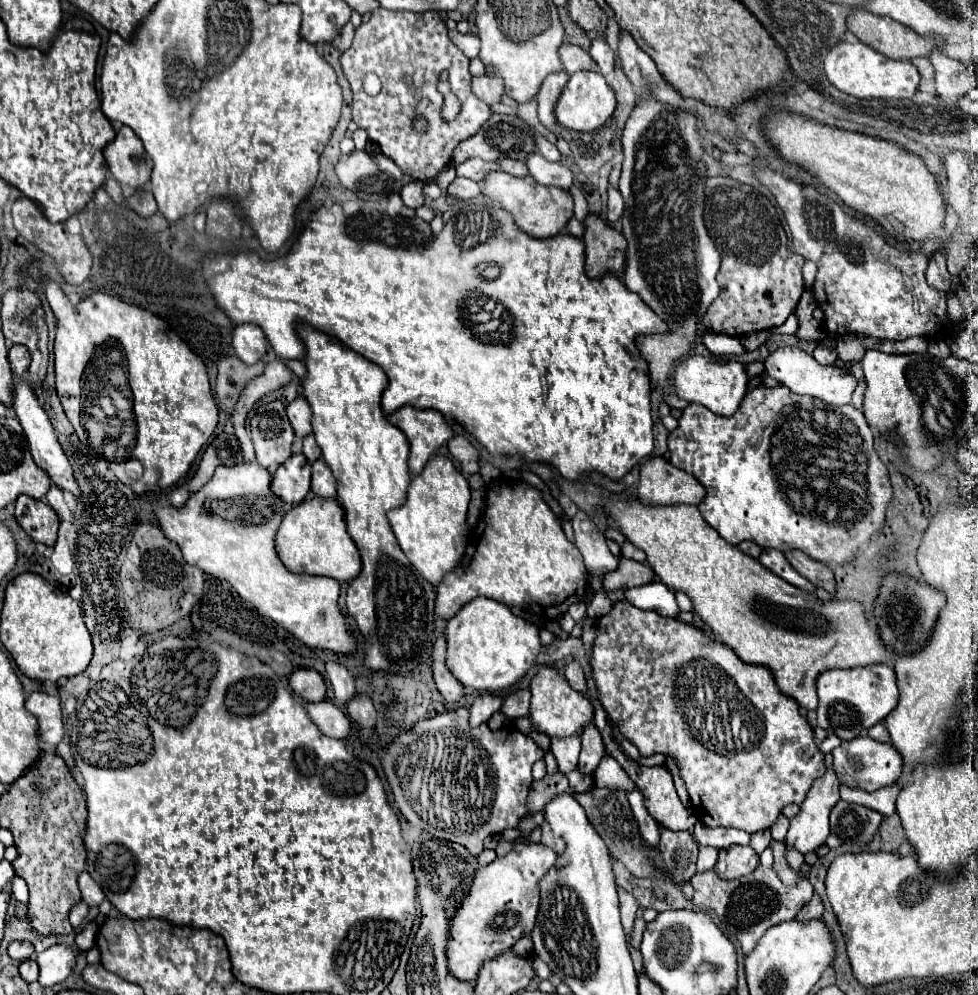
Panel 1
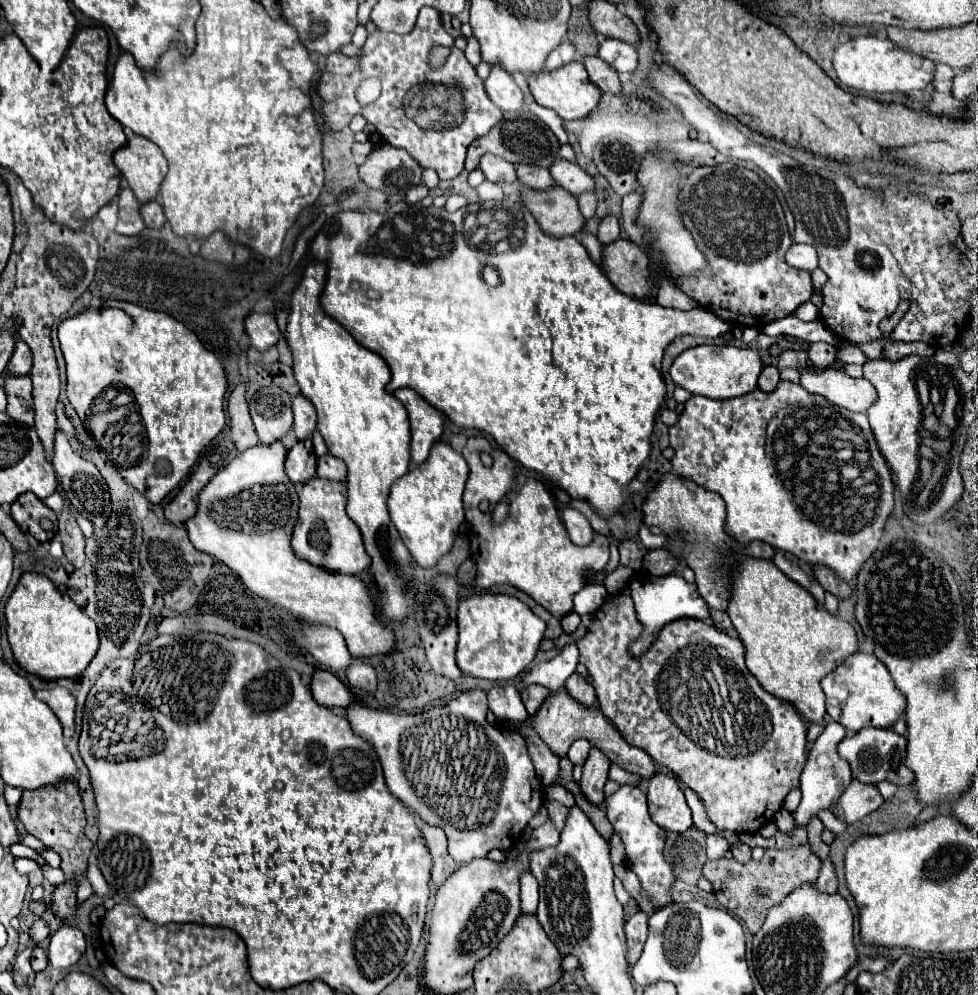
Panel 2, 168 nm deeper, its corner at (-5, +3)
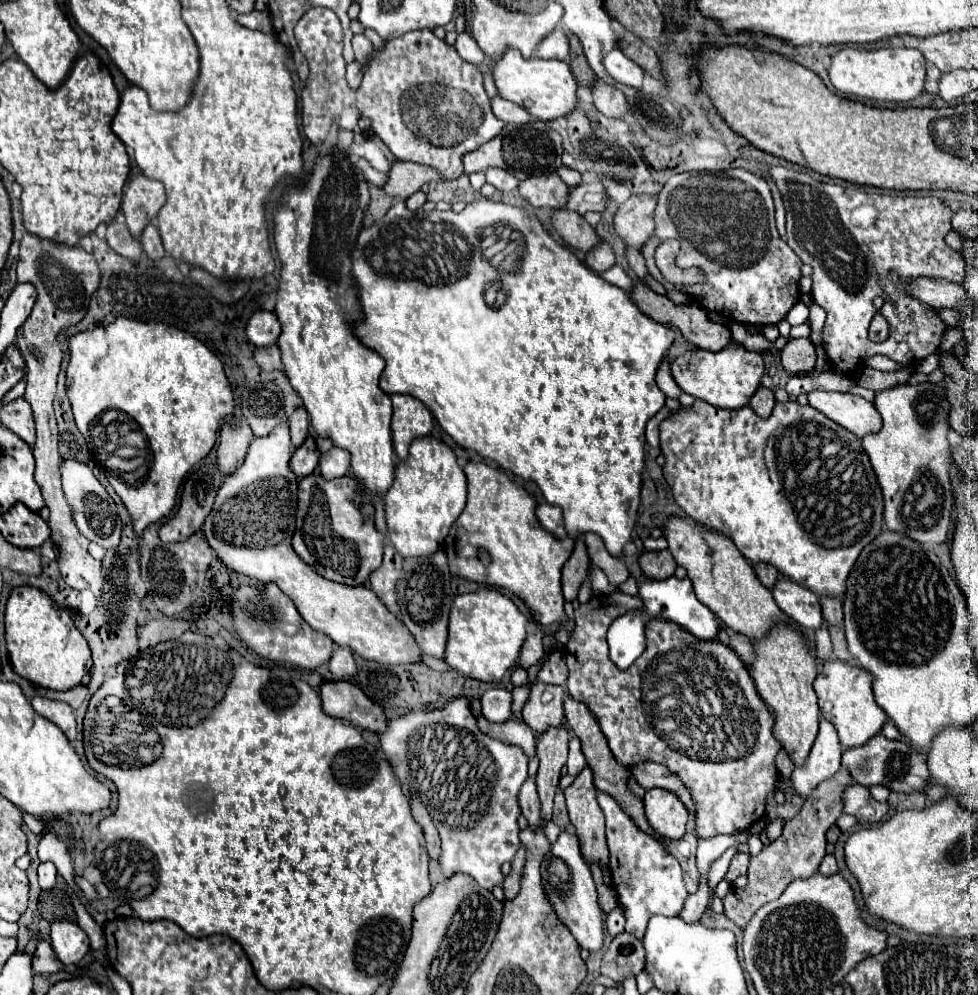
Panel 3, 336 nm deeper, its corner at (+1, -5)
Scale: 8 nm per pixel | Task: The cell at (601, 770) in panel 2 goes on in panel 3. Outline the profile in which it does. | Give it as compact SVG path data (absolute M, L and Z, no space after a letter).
M585 767L579 777L565 789L569 807L569 821L581 841L581 853L587 863L605 867L609 863L609 849L605 837L605 819L597 805L597 789L593 785L593 773Z

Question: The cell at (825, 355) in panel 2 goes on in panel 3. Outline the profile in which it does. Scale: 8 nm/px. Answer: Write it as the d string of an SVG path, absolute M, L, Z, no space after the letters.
M791 339L781 349L781 365L789 375L809 373L815 367L815 345L809 339Z

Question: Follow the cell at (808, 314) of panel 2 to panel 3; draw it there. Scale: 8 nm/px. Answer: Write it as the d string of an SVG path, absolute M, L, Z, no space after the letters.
M799 299L797 305L793 305L793 309L787 313L785 319L787 319L791 325L801 325L801 323L805 323L805 321L809 319L809 307Z

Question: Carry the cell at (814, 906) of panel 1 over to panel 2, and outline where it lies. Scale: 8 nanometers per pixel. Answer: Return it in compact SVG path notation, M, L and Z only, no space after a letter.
M823 861L823 867L821 867L821 873L815 881L815 887L821 889L821 893L831 893L831 891L837 891L837 879L835 879L835 873L833 873L833 865L831 861Z

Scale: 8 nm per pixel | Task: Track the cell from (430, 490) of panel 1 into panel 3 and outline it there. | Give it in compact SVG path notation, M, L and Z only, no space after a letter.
M433 437L411 441L409 457L397 461L395 481L385 493L385 519L391 543L403 557L433 555L465 509L465 501L467 481L463 469L457 465L455 453Z

